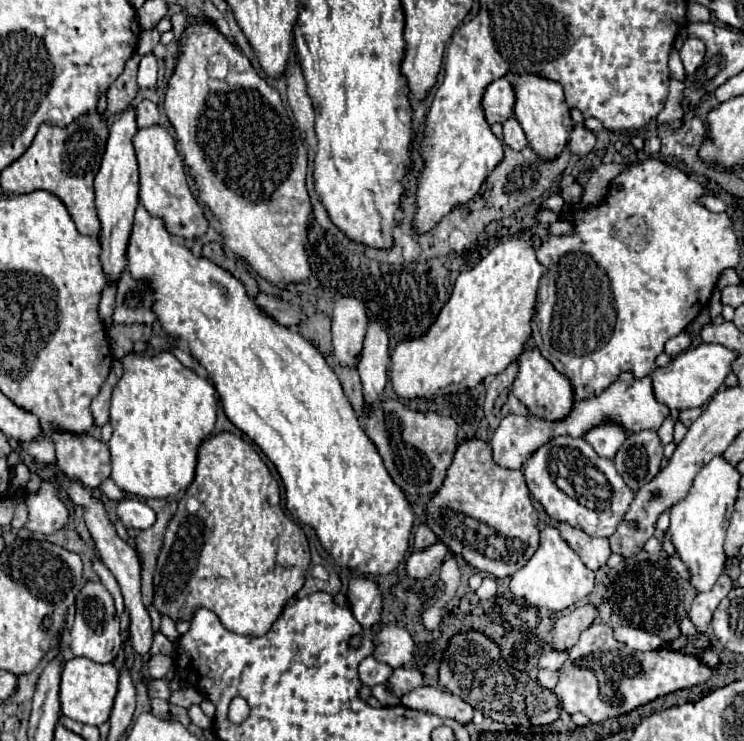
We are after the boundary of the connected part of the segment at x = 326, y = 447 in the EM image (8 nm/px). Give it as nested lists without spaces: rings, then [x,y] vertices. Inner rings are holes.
[[[142,204],[136,208],[126,258],[132,278],[150,284],[154,292],[152,312],[158,316],[162,330],[174,338],[186,340],[192,358],[208,370],[228,420],[256,442],[276,466],[286,488],[286,508],[292,519],[308,522],[316,530],[324,550],[340,566],[360,574],[392,572],[404,560],[404,522],[412,526],[414,512],[404,492],[386,472],[376,446],[372,446],[366,436],[354,408],[348,398],[344,398],[334,370],[318,348],[268,316],[256,300],[248,296],[246,286],[228,270],[204,256],[194,256],[184,244],[174,242],[164,220],[150,216]],[[372,514],[380,514],[378,520],[384,522],[376,526]]]

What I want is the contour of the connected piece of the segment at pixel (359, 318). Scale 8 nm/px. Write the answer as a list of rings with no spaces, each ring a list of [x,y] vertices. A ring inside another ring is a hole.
[[[342,296],[334,304],[332,314],[332,346],[334,360],[342,366],[356,366],[366,334],[366,304],[352,296]]]

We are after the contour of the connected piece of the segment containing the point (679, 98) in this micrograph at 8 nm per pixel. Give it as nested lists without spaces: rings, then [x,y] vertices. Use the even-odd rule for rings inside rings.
[[[670,80],[670,94],[666,98],[666,106],[662,108],[662,112],[658,114],[656,122],[658,124],[674,124],[674,126],[680,126],[680,120],[682,120],[682,114],[684,114],[684,92],[686,92],[686,86],[684,82],[680,80]]]

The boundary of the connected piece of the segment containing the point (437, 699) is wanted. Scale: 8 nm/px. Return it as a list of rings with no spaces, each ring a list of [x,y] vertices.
[[[420,686],[406,694],[402,698],[402,704],[406,708],[414,708],[426,714],[436,714],[440,718],[452,718],[460,724],[468,724],[474,716],[474,708],[466,704],[462,698],[454,696],[452,692],[432,688],[432,686]]]

